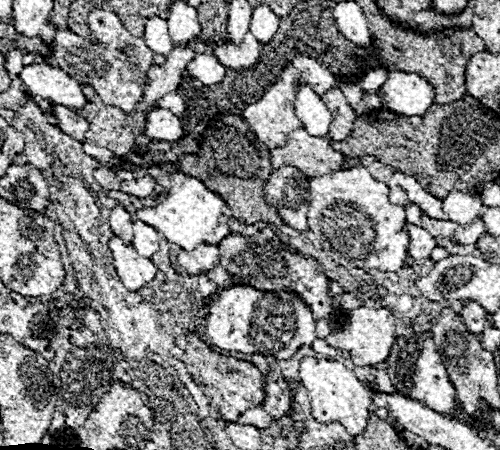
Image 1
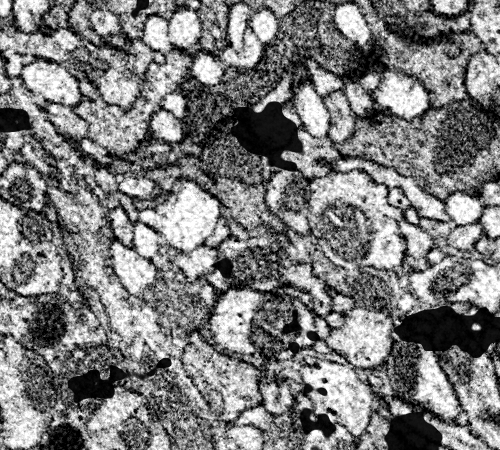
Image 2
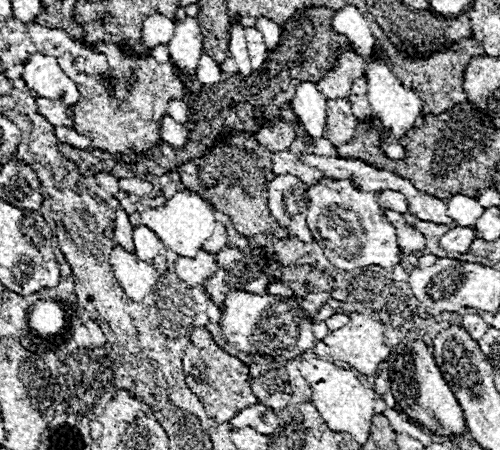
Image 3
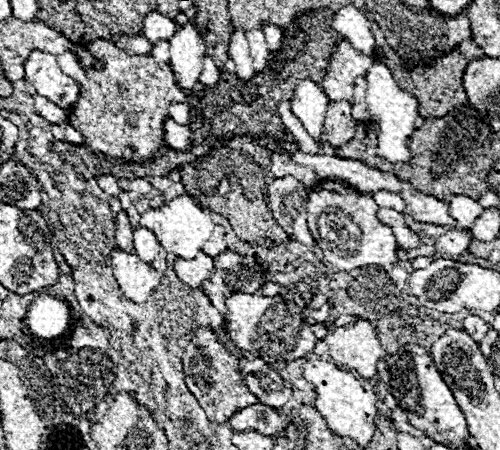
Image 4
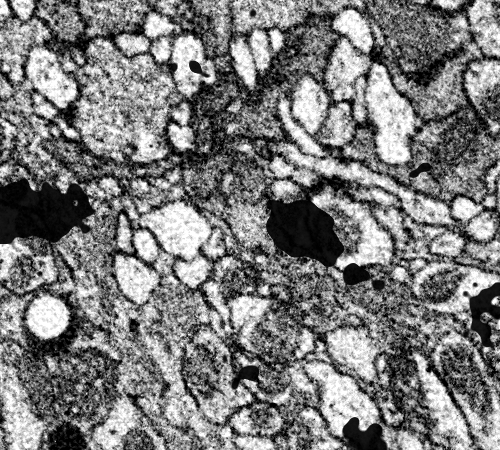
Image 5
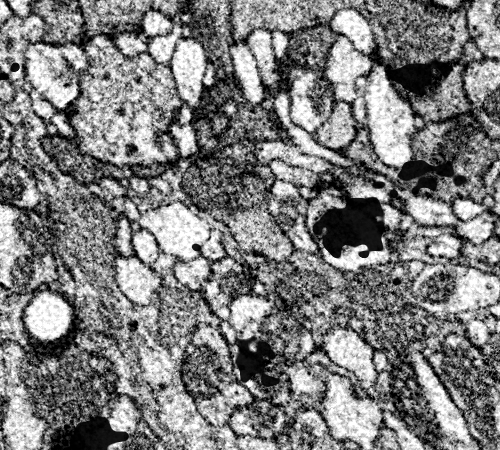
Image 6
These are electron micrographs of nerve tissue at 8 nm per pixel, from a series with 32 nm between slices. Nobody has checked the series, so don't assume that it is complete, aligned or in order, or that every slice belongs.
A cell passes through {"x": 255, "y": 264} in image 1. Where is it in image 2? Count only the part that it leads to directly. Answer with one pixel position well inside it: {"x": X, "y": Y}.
{"x": 259, "y": 264}

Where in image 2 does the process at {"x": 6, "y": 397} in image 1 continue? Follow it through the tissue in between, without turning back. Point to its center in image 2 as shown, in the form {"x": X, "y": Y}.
{"x": 16, "y": 372}

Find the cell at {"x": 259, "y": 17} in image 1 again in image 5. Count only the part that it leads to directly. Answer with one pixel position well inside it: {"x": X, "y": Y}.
{"x": 277, "y": 40}

